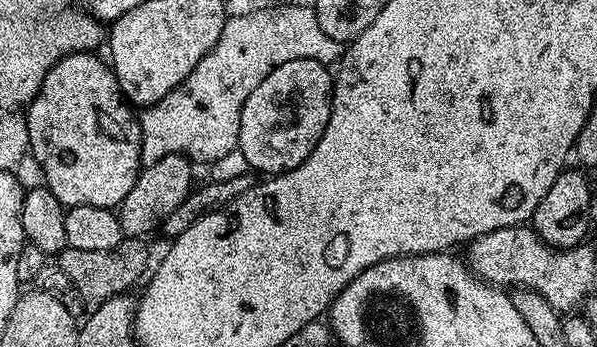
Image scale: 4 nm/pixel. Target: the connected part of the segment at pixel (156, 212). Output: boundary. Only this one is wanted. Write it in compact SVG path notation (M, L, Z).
M184 154L163 156L163 160L155 160L155 164L144 167L137 175L135 184L131 184L131 192L127 192L116 211L117 219L121 221L122 235L144 239L145 234L151 233L152 230L160 231L171 212L174 212L194 189L193 170L194 163Z

